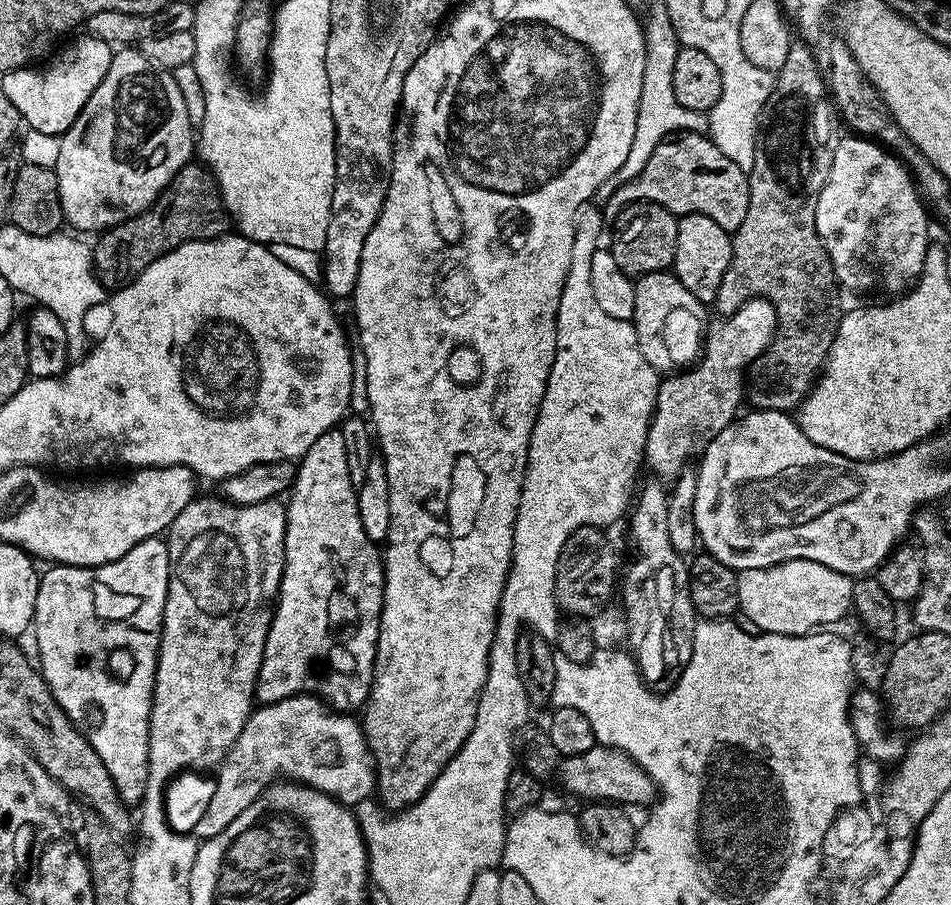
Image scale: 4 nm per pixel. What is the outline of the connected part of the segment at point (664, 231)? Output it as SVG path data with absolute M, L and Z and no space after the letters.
M641 202L630 204L623 208L614 221L616 233L612 236L610 251L614 254L614 262L627 276L639 278L650 274L651 272L662 272L672 268L672 259L678 246L678 226L676 225L677 217L673 213L667 212L662 206Z

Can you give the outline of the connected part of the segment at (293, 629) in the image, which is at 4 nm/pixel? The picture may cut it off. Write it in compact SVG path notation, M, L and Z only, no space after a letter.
M333 430L322 434L305 456L300 457L296 470L296 481L293 482L286 496L286 538L284 539L284 573L280 579L278 599L274 604L272 625L266 634L264 657L260 667L260 677L256 679L256 700L261 705L273 704L282 698L311 694L320 697L329 708L345 714L356 714L368 702L372 689L372 671L376 661L380 615L384 609L384 562L377 541L370 539L366 530L362 530L362 518L358 518L357 485L352 483L350 470L346 466L346 446L342 443L342 434Z

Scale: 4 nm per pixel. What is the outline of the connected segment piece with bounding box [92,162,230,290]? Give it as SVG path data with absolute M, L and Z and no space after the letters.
M189 162L178 170L164 192L156 199L148 211L133 220L123 220L107 229L95 241L92 249L92 262L96 269L96 277L106 290L119 290L150 266L158 258L162 258L170 250L182 246L191 240L214 240L225 235L230 228L230 217L224 209L224 199L220 197L220 188L211 172L200 162Z

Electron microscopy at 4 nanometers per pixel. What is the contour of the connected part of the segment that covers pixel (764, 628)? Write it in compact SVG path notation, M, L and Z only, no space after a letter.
M791 560L769 568L746 568L738 575L739 611L742 616L744 612L753 629L761 632L806 636L825 626L836 626L844 615L849 615L853 583L853 577L809 560Z

